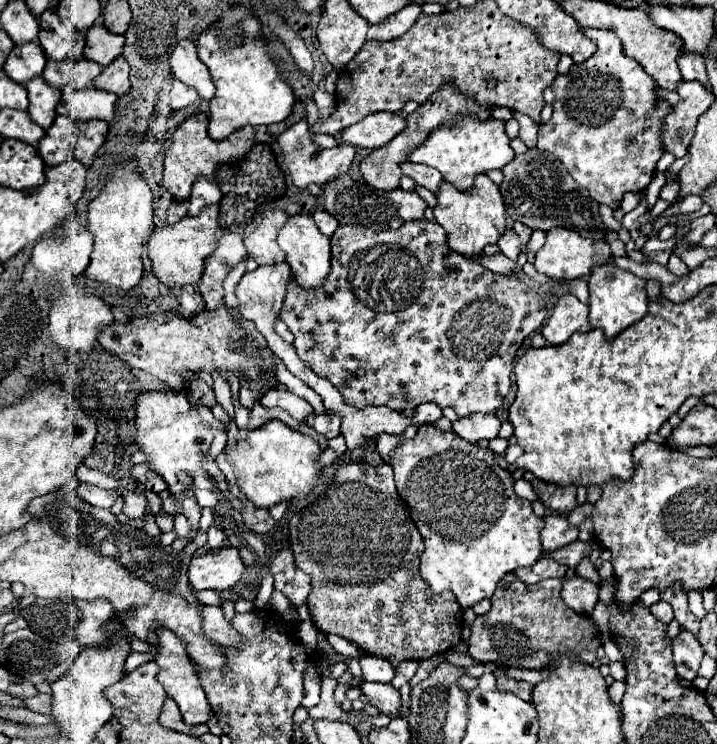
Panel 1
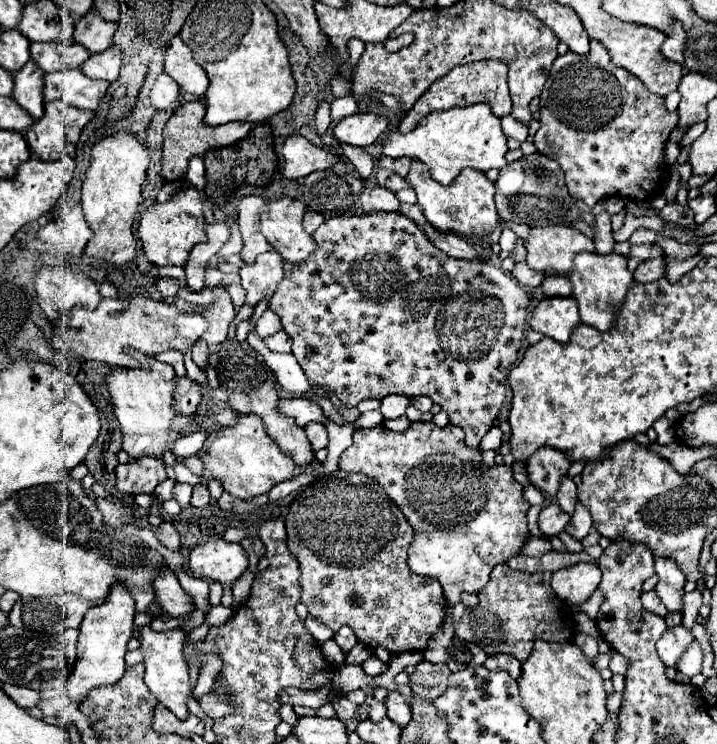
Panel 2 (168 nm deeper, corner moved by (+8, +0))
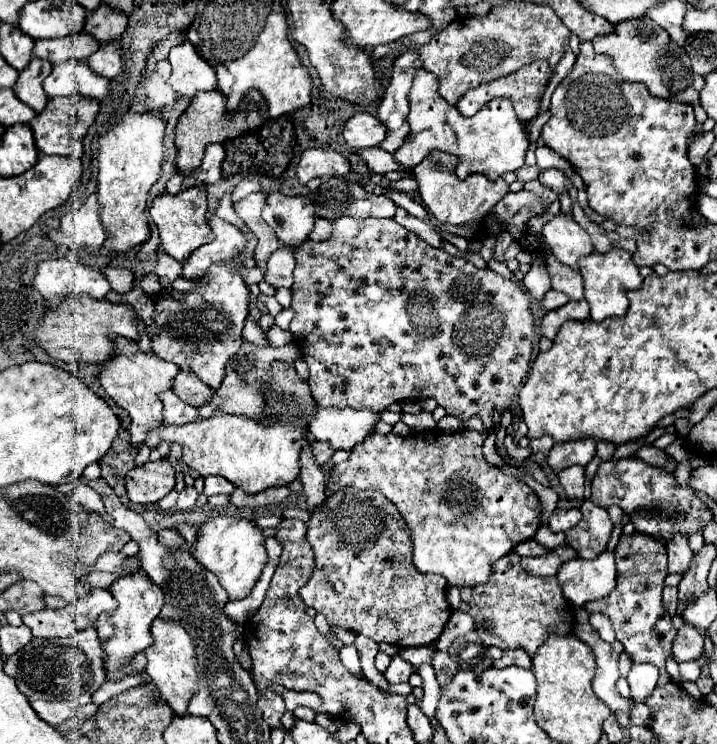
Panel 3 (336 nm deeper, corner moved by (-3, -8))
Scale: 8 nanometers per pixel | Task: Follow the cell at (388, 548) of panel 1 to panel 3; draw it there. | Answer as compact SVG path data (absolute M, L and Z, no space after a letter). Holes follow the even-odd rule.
M343 488L329 494L327 504L311 514L307 540L315 552L315 570L311 580L299 590L299 596L305 606L313 606L323 614L331 626L341 626L375 642L389 642L399 648L429 646L441 636L451 616L451 606L445 598L447 580L437 574L421 574L413 566L409 530L399 518L397 508L381 492Z

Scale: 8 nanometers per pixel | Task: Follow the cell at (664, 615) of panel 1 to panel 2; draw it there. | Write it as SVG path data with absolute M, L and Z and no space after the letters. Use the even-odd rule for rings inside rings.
M654 590L642 594L642 606L644 606L648 612L654 612L654 614L658 614L658 616L666 616L666 614L668 614L668 610L664 608L664 602L660 600L660 596L658 596Z

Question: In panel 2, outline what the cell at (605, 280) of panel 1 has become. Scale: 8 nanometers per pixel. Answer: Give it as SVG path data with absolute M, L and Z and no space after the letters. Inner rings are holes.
M580 252L574 260L574 270L570 272L570 280L572 280L572 296L578 302L580 308L580 318L582 324L592 326L600 332L608 332L610 328L616 326L616 316L620 312L620 306L624 304L624 298L634 282L632 272L626 266L626 258L620 254L590 254L590 252Z

